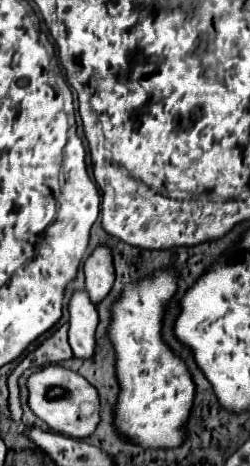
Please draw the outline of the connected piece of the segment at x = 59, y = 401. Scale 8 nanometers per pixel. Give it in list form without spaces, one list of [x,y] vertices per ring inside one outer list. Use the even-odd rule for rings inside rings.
[[[49,365],[43,371],[33,373],[27,379],[27,387],[29,387],[29,407],[31,407],[31,411],[41,421],[45,421],[51,431],[67,435],[67,437],[85,439],[97,429],[97,425],[101,421],[99,393],[79,373],[73,373],[71,369],[65,369],[61,365]]]

